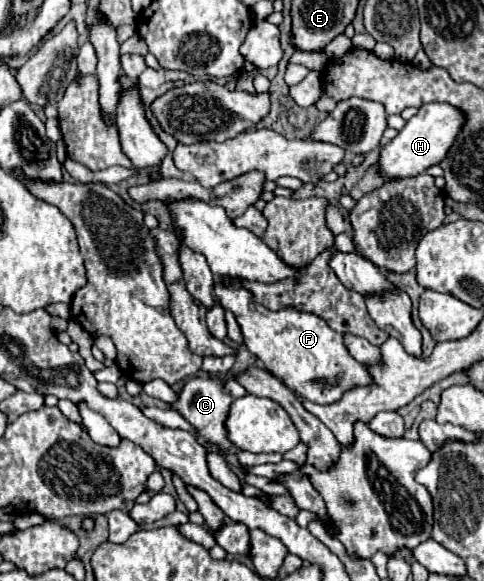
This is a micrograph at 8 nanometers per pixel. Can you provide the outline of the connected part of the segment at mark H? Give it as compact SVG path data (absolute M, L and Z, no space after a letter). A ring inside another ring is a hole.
M426 103L418 109L418 113L406 123L406 127L388 143L382 147L380 153L380 173L386 179L404 179L424 173L428 167L438 165L444 161L448 149L456 141L460 127L464 127L466 117L460 109L456 109L450 103Z

